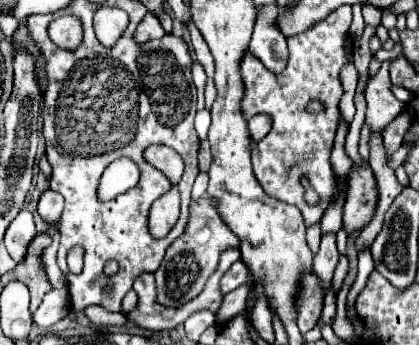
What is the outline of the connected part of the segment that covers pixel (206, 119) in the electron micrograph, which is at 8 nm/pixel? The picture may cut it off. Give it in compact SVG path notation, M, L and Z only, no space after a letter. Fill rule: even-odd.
M202 109L196 113L196 131L198 131L198 137L204 141L208 137L208 127L210 127L210 111L208 109Z

